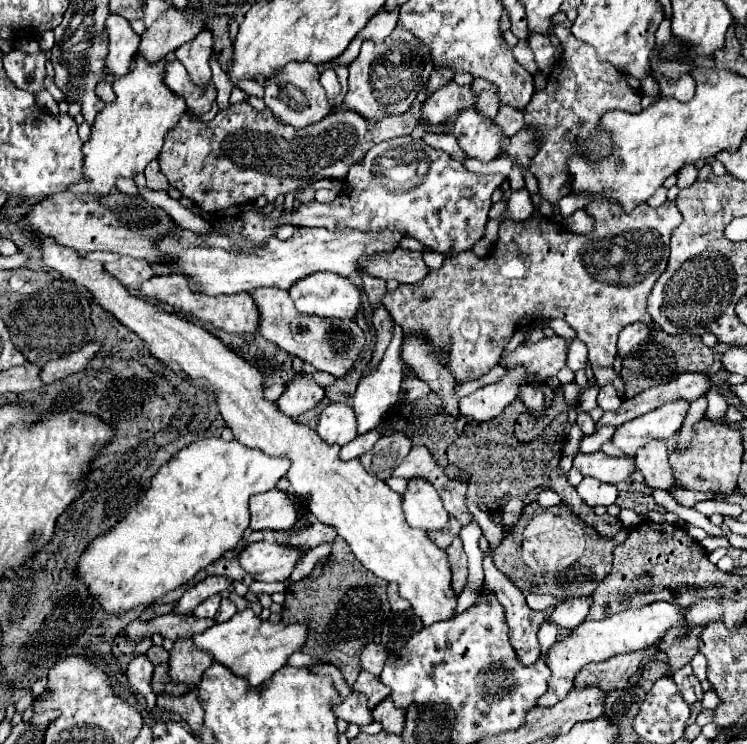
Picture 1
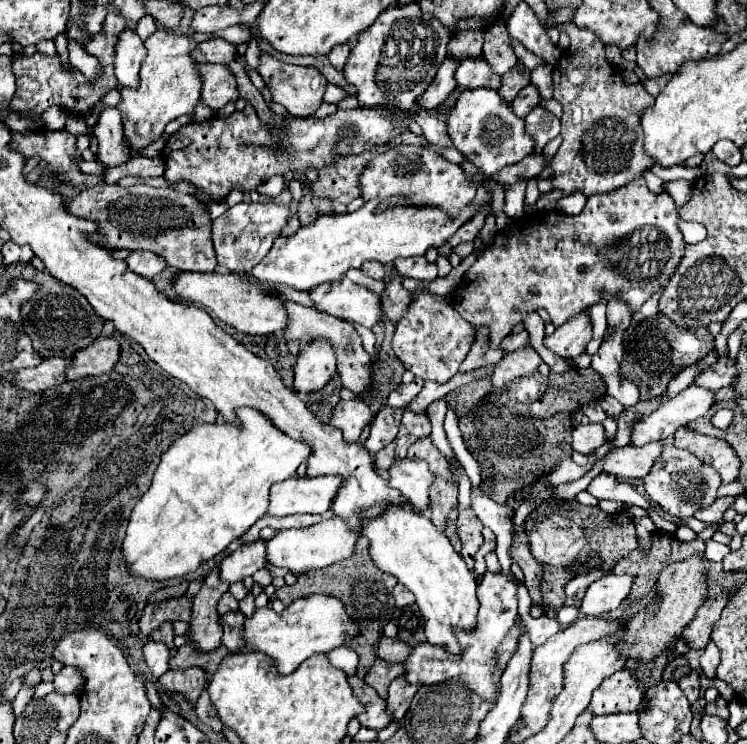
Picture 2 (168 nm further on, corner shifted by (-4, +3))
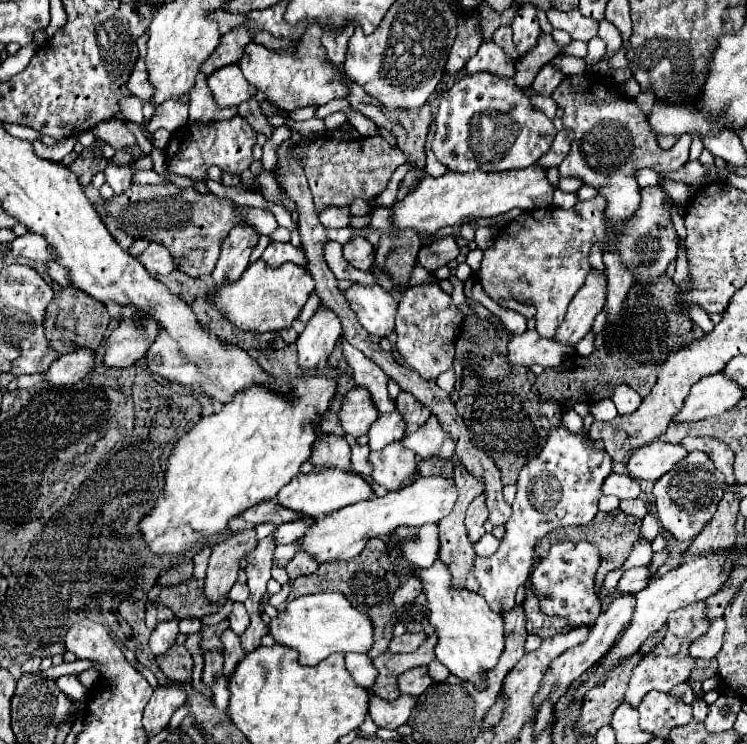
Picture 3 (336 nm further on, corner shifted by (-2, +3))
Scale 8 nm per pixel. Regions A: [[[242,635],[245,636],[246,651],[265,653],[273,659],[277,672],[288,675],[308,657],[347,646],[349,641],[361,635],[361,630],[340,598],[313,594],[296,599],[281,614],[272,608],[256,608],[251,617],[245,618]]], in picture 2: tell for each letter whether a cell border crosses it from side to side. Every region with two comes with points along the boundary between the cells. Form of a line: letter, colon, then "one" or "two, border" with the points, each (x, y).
A: one

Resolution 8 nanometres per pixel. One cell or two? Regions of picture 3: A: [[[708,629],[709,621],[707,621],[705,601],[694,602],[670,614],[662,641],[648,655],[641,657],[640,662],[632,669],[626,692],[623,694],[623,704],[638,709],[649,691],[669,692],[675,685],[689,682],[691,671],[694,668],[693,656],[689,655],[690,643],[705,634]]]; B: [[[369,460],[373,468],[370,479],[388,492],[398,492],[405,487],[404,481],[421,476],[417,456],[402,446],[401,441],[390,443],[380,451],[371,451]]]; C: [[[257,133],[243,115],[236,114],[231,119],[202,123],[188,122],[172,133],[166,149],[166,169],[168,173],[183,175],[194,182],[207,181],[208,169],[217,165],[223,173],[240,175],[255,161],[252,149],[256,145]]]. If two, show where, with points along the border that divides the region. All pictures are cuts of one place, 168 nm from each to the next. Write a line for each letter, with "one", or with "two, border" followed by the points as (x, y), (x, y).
A: one
B: one
C: one

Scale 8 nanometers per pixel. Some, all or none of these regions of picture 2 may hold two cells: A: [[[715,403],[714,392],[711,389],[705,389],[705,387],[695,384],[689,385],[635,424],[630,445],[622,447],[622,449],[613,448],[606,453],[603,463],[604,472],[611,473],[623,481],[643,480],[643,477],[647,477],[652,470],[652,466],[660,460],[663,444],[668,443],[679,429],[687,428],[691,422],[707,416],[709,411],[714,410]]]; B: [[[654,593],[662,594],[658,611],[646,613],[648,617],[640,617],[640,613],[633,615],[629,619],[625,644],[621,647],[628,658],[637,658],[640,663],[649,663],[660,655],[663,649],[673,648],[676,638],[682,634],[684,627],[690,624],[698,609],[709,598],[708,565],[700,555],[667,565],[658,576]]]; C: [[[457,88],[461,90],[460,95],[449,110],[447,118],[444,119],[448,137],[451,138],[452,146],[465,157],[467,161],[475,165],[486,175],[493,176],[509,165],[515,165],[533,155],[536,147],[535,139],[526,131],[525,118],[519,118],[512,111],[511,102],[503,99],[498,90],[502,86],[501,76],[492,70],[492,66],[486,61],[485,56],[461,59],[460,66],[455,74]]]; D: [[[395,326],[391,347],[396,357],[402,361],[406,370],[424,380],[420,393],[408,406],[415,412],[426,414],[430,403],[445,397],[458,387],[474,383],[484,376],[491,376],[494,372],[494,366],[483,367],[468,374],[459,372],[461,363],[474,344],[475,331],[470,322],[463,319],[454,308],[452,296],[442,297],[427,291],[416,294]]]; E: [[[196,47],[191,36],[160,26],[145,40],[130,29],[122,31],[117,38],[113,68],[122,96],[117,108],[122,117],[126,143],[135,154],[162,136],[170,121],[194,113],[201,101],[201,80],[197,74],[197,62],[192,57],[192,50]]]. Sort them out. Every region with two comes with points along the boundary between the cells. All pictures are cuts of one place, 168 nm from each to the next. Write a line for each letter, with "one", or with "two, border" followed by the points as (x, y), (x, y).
A: two, border (663, 443), (661, 441), (652, 441), (640, 445), (631, 444)
B: one
C: two, border (461, 90), (476, 87), (494, 88), (497, 90)
D: two, border (458, 371), (453, 377), (443, 383), (430, 379), (424, 380)
E: two, border (144, 40), (146, 53), (138, 73), (139, 84), (135, 87), (120, 87)

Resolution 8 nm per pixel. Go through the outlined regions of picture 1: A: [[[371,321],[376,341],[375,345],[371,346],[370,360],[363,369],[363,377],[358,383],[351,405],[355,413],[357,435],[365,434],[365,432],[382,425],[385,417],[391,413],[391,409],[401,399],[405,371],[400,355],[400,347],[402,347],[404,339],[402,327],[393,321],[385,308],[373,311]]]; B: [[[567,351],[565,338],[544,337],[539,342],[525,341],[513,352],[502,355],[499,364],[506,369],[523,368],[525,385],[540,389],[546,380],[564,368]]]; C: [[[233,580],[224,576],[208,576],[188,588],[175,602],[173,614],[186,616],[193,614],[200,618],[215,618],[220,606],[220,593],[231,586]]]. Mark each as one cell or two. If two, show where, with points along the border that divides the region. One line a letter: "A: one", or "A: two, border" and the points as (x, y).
A: two, border (393, 321), (391, 323), (392, 334), (379, 363), (363, 376)
B: one
C: two, border (219, 593), (213, 593), (205, 598), (193, 610), (193, 613)

